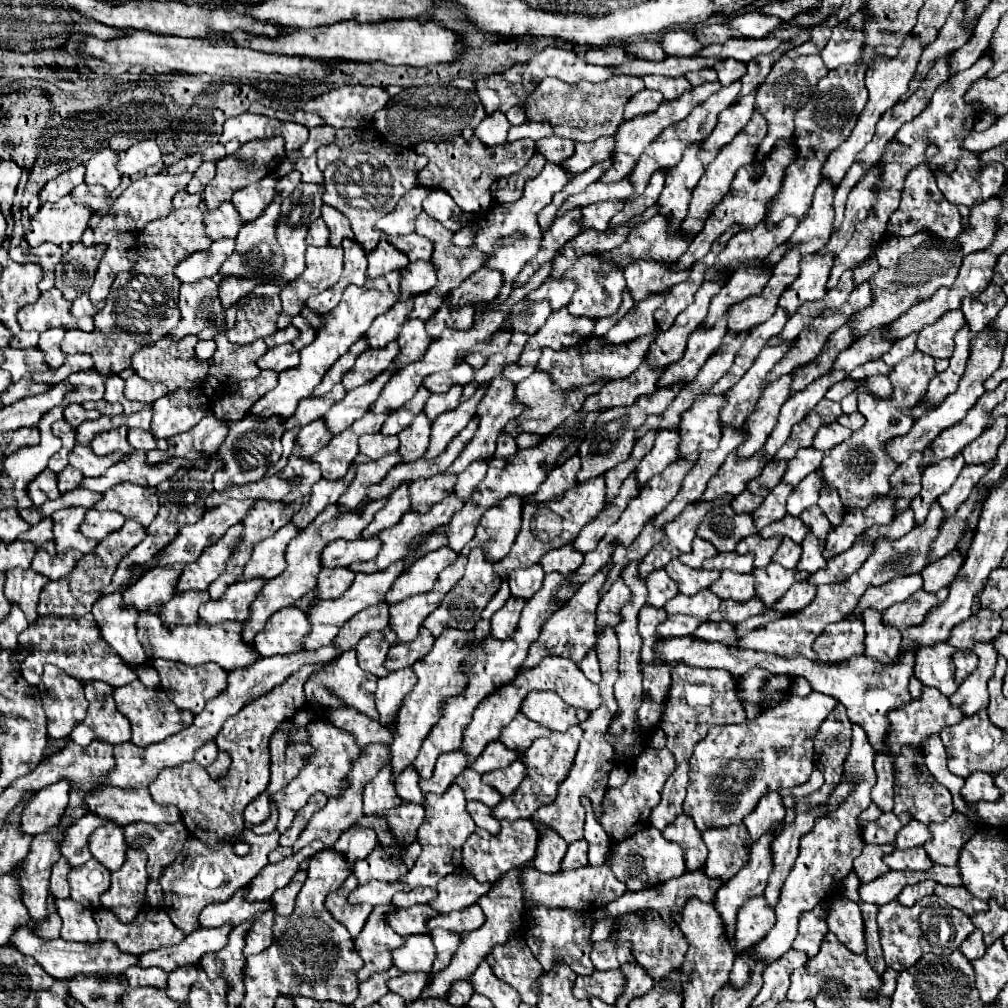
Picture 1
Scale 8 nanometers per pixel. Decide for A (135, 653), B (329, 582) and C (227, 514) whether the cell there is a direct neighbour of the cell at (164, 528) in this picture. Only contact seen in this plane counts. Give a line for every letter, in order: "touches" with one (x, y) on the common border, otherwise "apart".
A: touches (113, 592)
B: apart
C: touches (183, 526)

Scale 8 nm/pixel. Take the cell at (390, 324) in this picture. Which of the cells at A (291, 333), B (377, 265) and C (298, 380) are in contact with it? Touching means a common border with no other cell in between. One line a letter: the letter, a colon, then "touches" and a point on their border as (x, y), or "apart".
A: apart
B: apart
C: touches (379, 316)

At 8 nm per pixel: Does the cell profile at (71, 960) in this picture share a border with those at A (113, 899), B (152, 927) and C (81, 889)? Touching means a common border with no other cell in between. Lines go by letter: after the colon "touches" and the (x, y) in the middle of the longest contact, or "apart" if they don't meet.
A: apart
B: touches (118, 947)
C: apart

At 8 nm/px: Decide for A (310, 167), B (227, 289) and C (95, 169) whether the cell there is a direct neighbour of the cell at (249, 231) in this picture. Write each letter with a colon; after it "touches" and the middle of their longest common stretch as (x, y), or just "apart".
A: touches (299, 174)
B: touches (243, 276)
C: apart

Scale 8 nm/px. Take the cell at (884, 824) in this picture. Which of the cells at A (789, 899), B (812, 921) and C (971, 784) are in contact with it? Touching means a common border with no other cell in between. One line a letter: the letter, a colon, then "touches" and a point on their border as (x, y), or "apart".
A: touches (862, 837)
B: apart
C: apart

